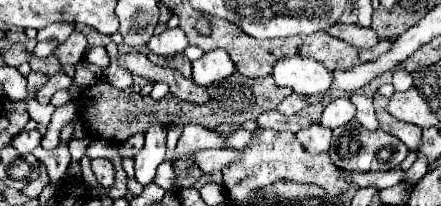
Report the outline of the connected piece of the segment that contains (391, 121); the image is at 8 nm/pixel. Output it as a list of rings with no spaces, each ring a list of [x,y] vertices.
[[[374,95],[374,105],[376,105],[376,115],[378,115],[378,121],[380,121],[380,129],[398,137],[410,151],[418,151],[420,145],[422,145],[422,129],[416,127],[416,125],[410,125],[410,123],[396,121],[392,115],[388,115],[386,113],[388,99]]]

